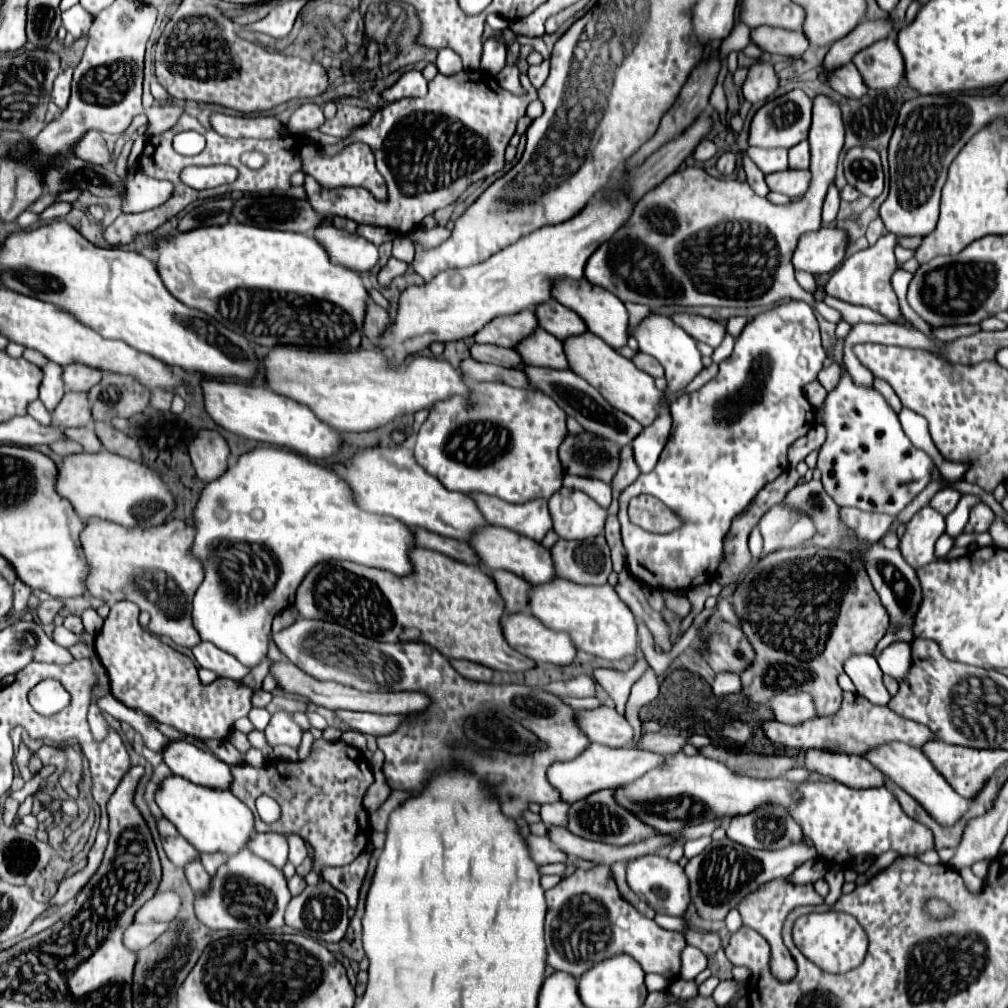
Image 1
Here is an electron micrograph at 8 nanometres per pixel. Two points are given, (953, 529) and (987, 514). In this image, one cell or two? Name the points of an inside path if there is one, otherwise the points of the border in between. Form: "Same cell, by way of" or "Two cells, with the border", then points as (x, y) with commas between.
Two cells, with the border (965, 532), (965, 527), (969, 522), (971, 509), (977, 503), (980, 502)

